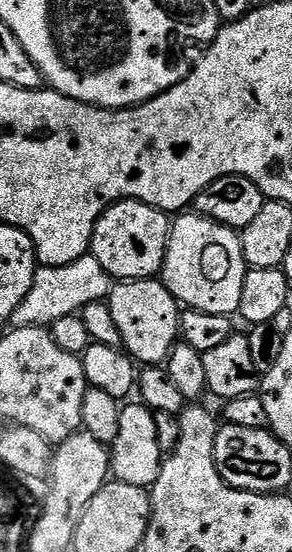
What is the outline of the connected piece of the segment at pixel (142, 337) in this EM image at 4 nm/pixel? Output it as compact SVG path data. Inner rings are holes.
M149 278L120 281L111 287L109 305L113 312L113 321L117 323L117 332L121 332L122 349L144 367L166 363L171 350L181 338L181 306L162 281Z

